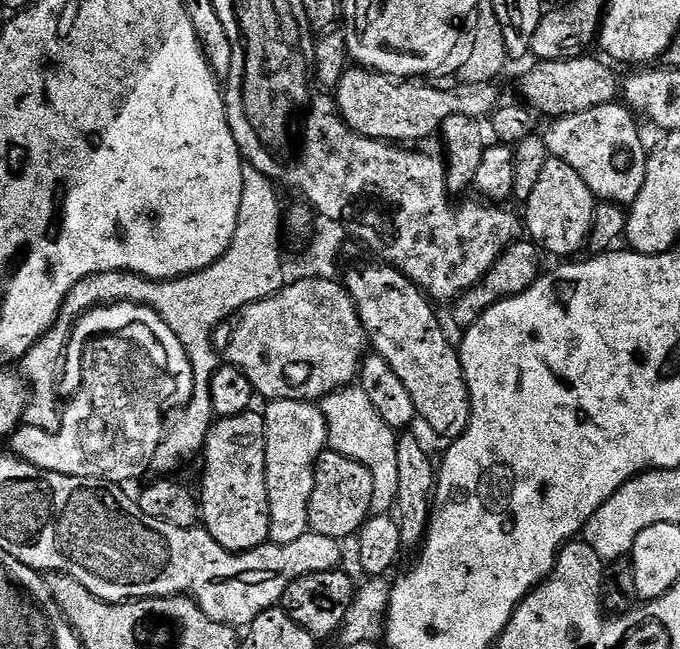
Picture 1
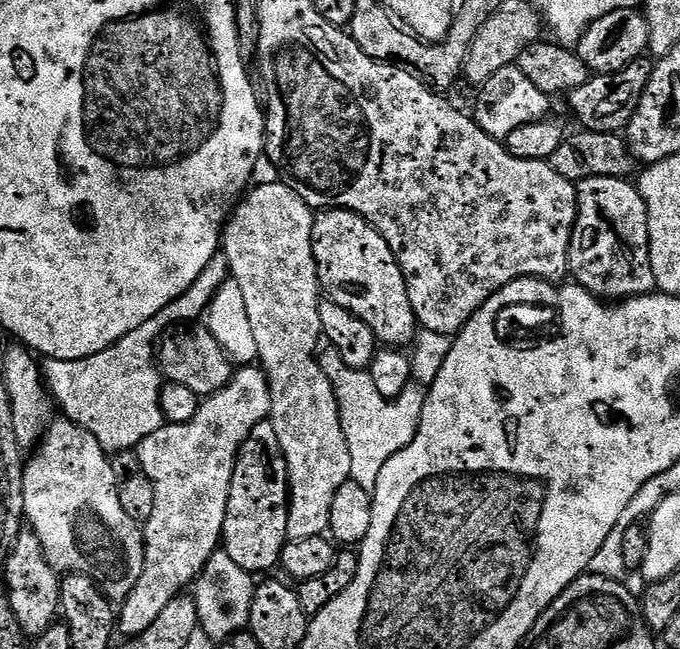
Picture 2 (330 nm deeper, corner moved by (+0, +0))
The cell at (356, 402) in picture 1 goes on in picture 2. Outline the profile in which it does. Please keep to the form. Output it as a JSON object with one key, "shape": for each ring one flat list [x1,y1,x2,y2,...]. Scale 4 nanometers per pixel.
{"shape":[[325,347,318,359,326,378,330,378,330,386,334,386,346,446,350,446,352,480,358,482,362,490,373,493,378,486,378,474,382,474,382,466,386,466,386,462,390,462,398,450,406,450,406,446,410,446,418,434,422,410,428,397,425,385,410,383,396,400,387,400,374,386,371,371,346,366,335,347]]}

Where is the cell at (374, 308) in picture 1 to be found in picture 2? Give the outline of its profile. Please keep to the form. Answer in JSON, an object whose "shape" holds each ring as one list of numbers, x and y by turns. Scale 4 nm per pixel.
{"shape":[[330,208,321,211,313,222,313,256,317,264,317,278,320,280,321,293,329,301,339,304,356,315,373,331,381,345,389,344,389,349,400,350,415,341,418,325,416,315,410,306,410,294,406,290,406,278,390,250,386,238,378,234,373,224,367,224,361,216,350,210]]}

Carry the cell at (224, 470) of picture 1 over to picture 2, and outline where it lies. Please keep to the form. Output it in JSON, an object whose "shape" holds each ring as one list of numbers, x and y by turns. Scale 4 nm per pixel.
{"shape":[[271,419,258,422,250,430,250,438,240,448,230,482,226,506,222,552,242,570,259,574,268,572,286,552,288,539,288,467,278,446]]}

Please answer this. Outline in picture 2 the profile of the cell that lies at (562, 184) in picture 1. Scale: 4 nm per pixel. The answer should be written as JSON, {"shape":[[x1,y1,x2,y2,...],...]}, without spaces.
{"shape":[[586,178,576,184,576,221,570,238,571,279,605,302,657,291,650,266,648,211,639,187,628,178]]}

